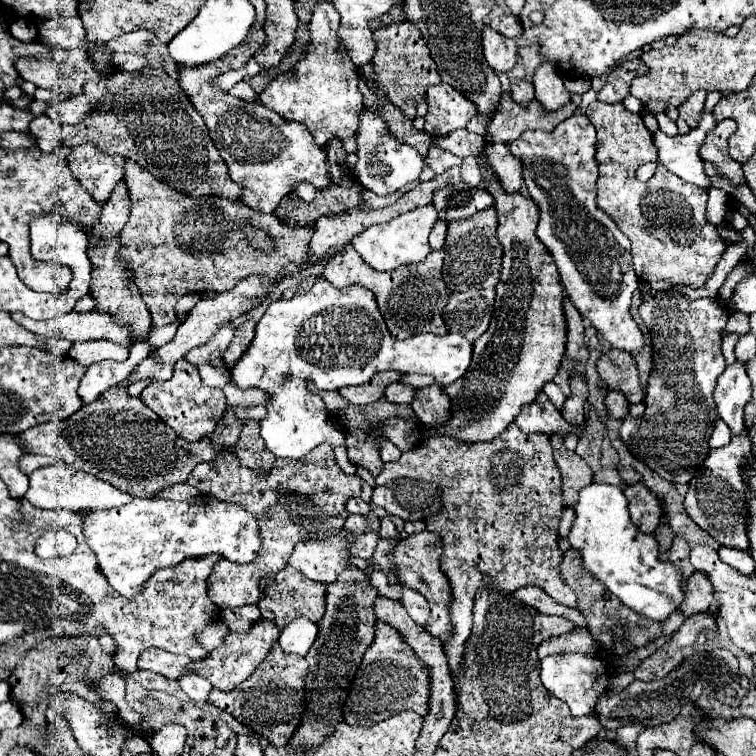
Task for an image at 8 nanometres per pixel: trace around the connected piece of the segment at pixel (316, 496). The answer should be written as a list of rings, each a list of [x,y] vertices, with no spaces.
[[[320,444],[314,452],[308,452],[304,458],[276,458],[272,468],[266,474],[256,474],[250,468],[242,466],[232,450],[220,452],[214,462],[198,464],[186,484],[198,488],[204,496],[214,496],[216,500],[238,504],[254,514],[260,526],[262,548],[256,554],[254,562],[236,564],[220,560],[208,578],[208,596],[222,610],[230,606],[258,604],[264,596],[262,582],[274,582],[274,576],[288,566],[288,558],[294,552],[294,546],[302,540],[326,540],[338,534],[344,528],[348,516],[346,502],[354,496],[360,496],[362,480],[358,476],[346,474],[332,452],[330,444]]]

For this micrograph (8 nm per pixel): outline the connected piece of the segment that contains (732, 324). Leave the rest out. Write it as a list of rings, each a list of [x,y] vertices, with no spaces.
[[[734,312],[734,314],[730,314],[730,318],[728,318],[728,324],[726,324],[726,328],[722,330],[722,338],[726,336],[726,334],[738,334],[738,336],[742,336],[742,334],[746,334],[750,328],[748,328],[748,316],[746,314],[740,314],[740,312]]]

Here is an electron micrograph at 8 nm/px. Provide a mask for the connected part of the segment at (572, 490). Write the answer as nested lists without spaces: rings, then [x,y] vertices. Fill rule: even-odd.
[[[554,438],[554,460],[562,474],[562,498],[566,506],[574,506],[578,492],[592,482],[592,470],[572,450],[568,450],[558,438]]]

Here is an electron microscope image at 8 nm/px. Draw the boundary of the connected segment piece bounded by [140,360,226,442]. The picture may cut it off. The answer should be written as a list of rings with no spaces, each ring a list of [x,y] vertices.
[[[178,360],[174,366],[174,376],[166,382],[152,382],[146,386],[140,394],[140,398],[146,402],[148,408],[152,408],[174,432],[188,440],[196,442],[202,436],[210,434],[216,426],[216,422],[222,418],[222,412],[226,408],[226,396],[220,388],[210,388],[200,380],[200,374],[194,364],[188,360]]]

